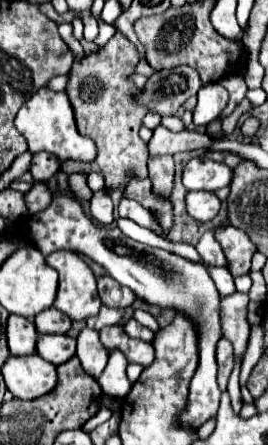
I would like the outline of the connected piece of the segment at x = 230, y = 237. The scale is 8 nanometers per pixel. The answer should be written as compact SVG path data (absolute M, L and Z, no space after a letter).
M226 225L226 227L218 227L214 237L222 245L222 249L224 249L226 257L228 257L230 273L232 275L244 275L248 271L248 241L246 241L246 233Z

